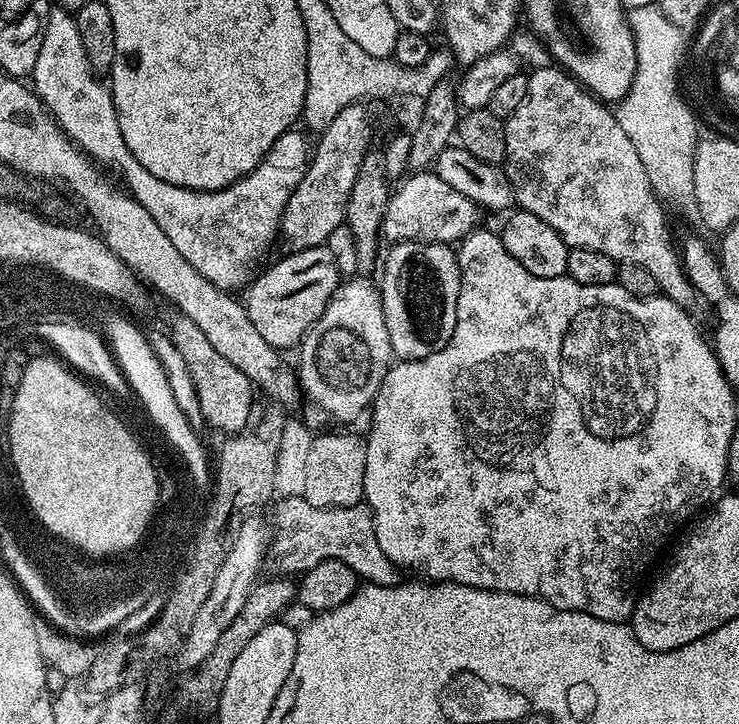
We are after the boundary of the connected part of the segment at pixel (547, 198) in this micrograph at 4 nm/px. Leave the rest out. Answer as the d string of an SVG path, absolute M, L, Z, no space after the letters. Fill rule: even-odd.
M559 66L533 68L527 73L527 77L526 98L518 105L518 110L514 110L514 114L510 114L504 122L506 155L502 167L508 176L508 181L512 183L512 189L516 195L515 203L523 211L538 214L538 218L542 218L542 222L554 226L554 230L558 230L558 234L562 234L562 238L568 243L569 248L598 250L602 254L610 254L610 258L614 258L618 262L642 266L642 270L646 270L652 275L657 289L663 295L670 297L674 303L681 306L691 305L691 300L697 299L698 293L684 274L684 262L677 245L676 248L672 245L672 232L668 229L667 218L664 217L665 205L650 186L650 178L646 178L642 158L638 158L638 150L634 150L634 142L630 142L630 138L626 138L626 130L622 130L622 126L616 120L615 111L605 101L593 96L584 85L577 82L572 75Z

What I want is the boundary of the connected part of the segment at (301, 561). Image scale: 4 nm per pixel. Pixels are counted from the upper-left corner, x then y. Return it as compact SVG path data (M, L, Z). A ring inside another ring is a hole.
M303 495L286 497L276 508L276 524L274 520L272 543L268 546L266 557L267 567L276 571L273 573L288 578L293 575L291 572L306 573L323 560L346 562L357 578L370 584L390 586L402 580L401 569L390 562L390 558L382 554L382 546L378 546L372 512L367 504L361 502L349 508L319 508L310 506Z

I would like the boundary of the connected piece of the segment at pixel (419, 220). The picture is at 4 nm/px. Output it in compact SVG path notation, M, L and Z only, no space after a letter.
M416 170L412 177L388 197L382 236L385 241L417 240L427 244L455 245L481 227L482 209L458 194L432 170Z

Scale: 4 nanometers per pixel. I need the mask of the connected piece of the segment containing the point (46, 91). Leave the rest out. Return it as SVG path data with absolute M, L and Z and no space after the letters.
M53 8L44 21L42 46L38 49L38 62L34 62L30 84L60 125L60 131L99 165L112 164L113 170L124 179L122 184L128 195L146 206L150 218L162 226L162 234L174 242L178 254L182 254L202 278L214 282L214 286L224 292L247 289L257 271L256 259L271 246L272 239L277 239L286 202L306 174L310 140L308 144L307 138L297 130L282 134L257 168L222 190L199 192L154 178L150 170L130 154L130 146L126 146L126 138L122 138L109 85L96 77L99 75L86 58L86 46L82 46L75 15L67 8Z

